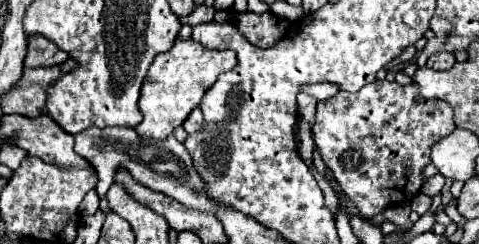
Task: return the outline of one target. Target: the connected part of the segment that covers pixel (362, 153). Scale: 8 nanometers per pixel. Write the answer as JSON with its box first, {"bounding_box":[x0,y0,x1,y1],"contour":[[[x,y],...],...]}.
{"bounding_box":[315,80,453,216],"contour":[[[375,80],[373,84],[363,86],[359,92],[337,92],[337,96],[317,102],[315,112],[315,146],[327,168],[333,172],[335,180],[339,180],[343,192],[355,204],[355,208],[363,216],[375,216],[385,206],[409,202],[421,188],[421,170],[431,162],[431,146],[453,132],[453,110],[449,104],[441,100],[427,100],[419,94],[419,86],[407,84],[401,86],[389,80]]]}

